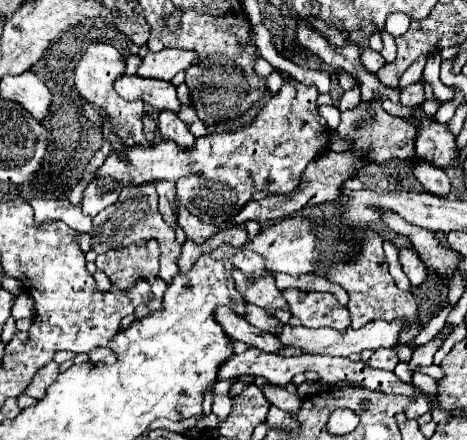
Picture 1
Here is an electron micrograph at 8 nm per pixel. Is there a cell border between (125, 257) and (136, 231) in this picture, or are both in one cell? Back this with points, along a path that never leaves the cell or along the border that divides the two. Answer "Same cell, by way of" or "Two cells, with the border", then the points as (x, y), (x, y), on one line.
Two cells, with the border (98, 254), (103, 254), (113, 249), (125, 248), (130, 244), (143, 243), (143, 241), (148, 241), (149, 239), (156, 239), (160, 247)

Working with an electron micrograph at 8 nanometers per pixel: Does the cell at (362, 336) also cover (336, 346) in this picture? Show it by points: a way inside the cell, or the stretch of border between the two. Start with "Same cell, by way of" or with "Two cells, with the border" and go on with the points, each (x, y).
Same cell, by way of (349, 340)

